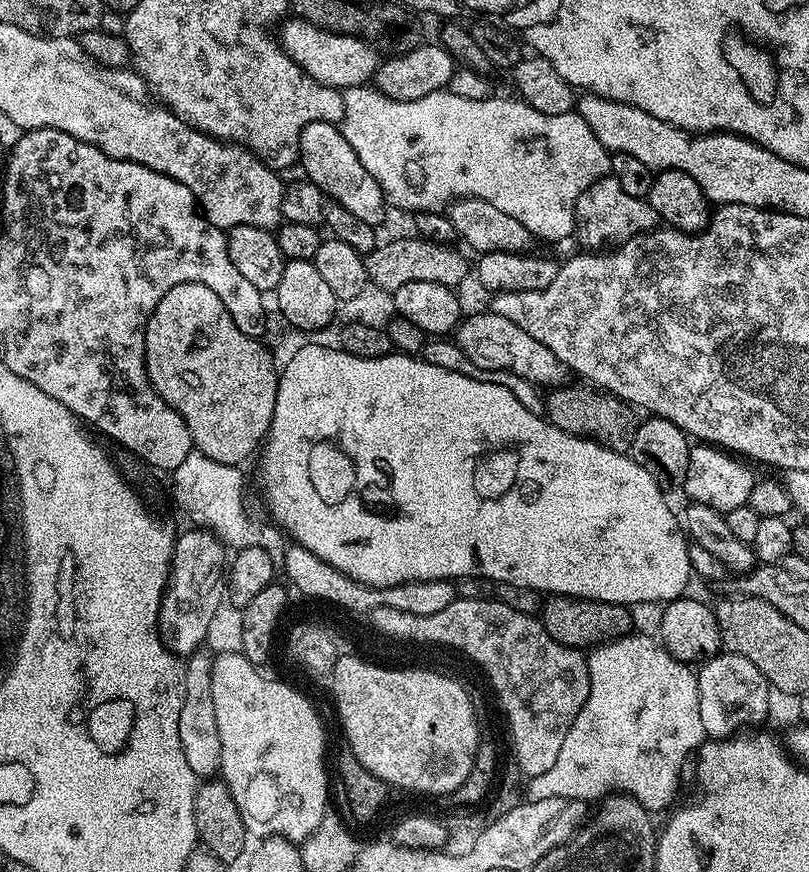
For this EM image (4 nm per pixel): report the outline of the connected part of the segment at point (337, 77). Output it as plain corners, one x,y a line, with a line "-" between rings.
299,18
291,19
285,19
279,25
281,28
280,32
278,28
278,39
286,54
290,54
290,58
294,58
294,62
302,66
306,74
310,74
310,78
322,82
322,86
343,90
363,88
375,77
376,70
382,63
382,56
365,40
327,32

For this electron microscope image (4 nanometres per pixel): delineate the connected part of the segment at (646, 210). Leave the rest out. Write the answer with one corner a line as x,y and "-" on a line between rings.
610,174
603,176
600,180
594,180
592,185
583,192
576,200
576,230
575,239
584,243
583,247
588,250
608,250
613,246
625,244
630,238
641,236
643,232
653,231
657,227
658,217
654,206
650,206
647,199
639,200
634,194
626,194
622,186

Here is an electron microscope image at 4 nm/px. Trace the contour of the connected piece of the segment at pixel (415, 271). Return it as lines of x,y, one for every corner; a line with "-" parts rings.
415,234
404,236
401,240
392,240
389,244
377,243
373,252
364,256
364,265
368,275
368,283
374,287
392,293
406,282
438,282
447,288
455,289
456,284
470,276
470,260
456,249
456,246
435,244
429,240
421,240

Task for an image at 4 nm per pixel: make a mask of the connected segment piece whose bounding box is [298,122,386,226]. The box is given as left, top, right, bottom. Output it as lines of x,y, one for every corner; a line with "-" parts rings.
310,122
300,135
299,167
304,167
303,175
318,186
325,197
337,200
350,214
362,218
362,222
373,226
380,226
384,220
386,201
382,186
374,182
374,174
362,166
358,154
354,154
354,146
346,142
343,131
330,122

